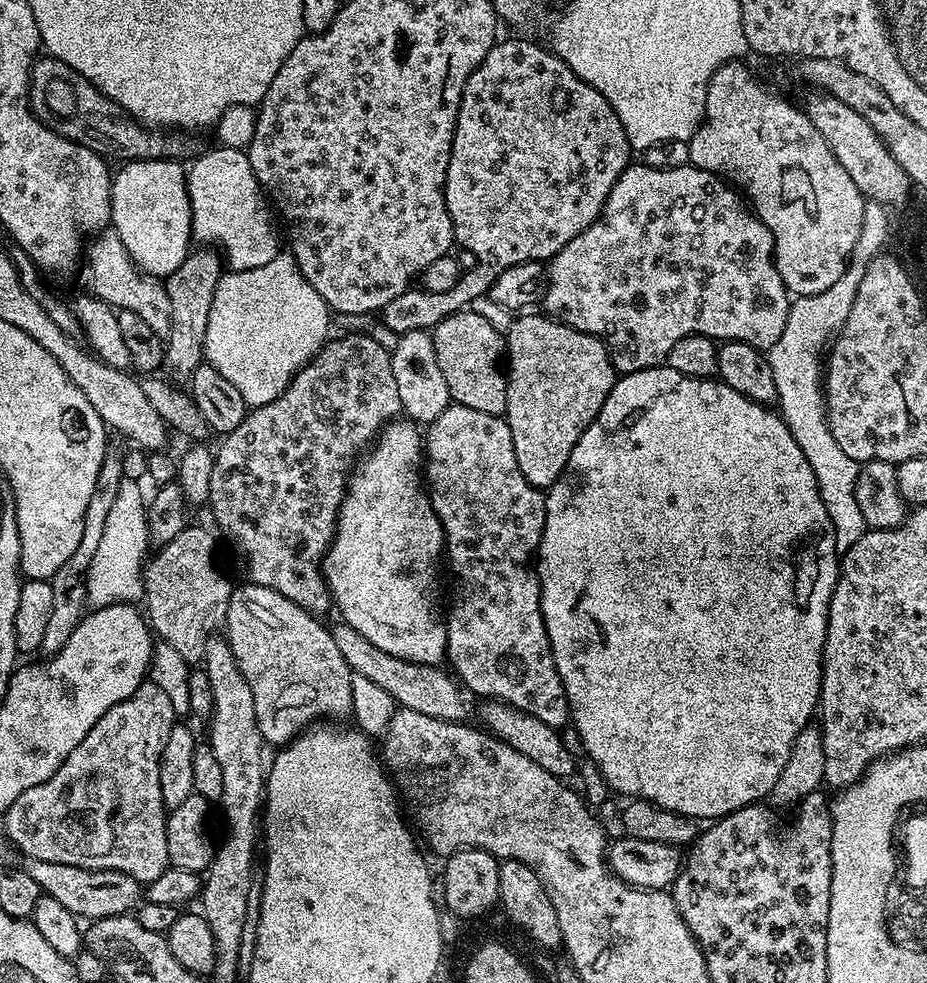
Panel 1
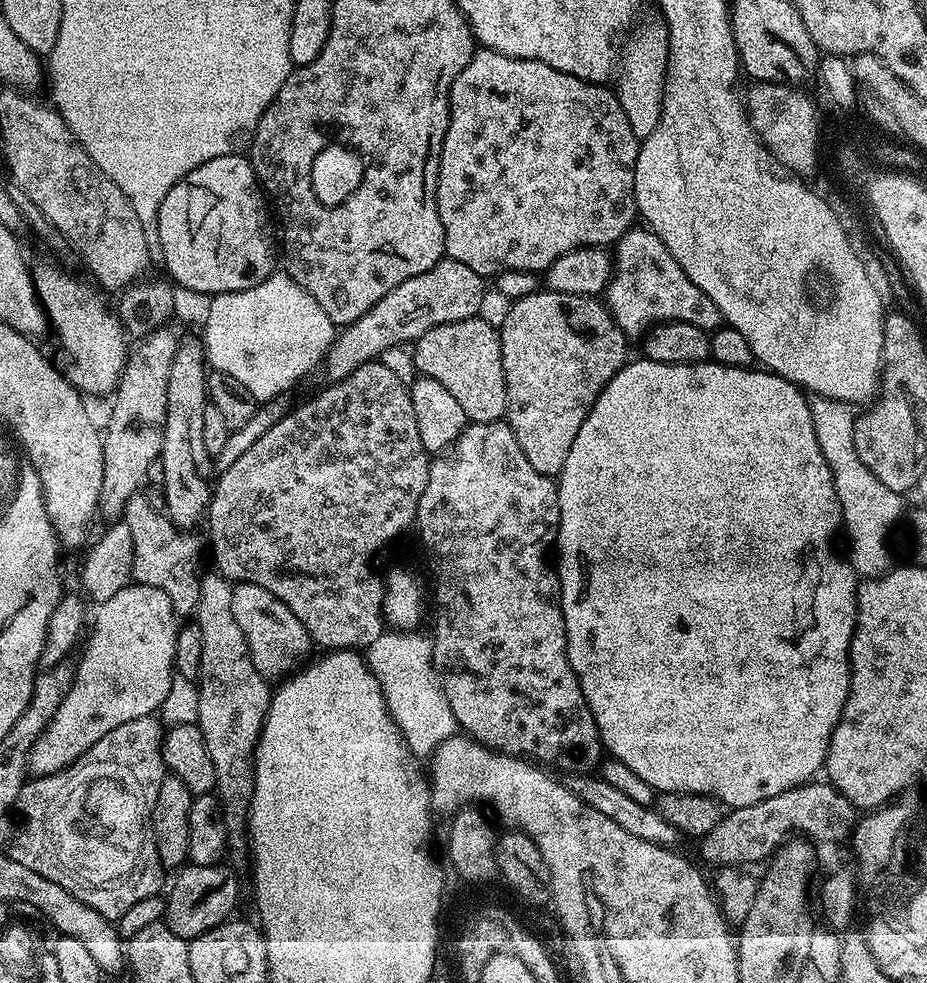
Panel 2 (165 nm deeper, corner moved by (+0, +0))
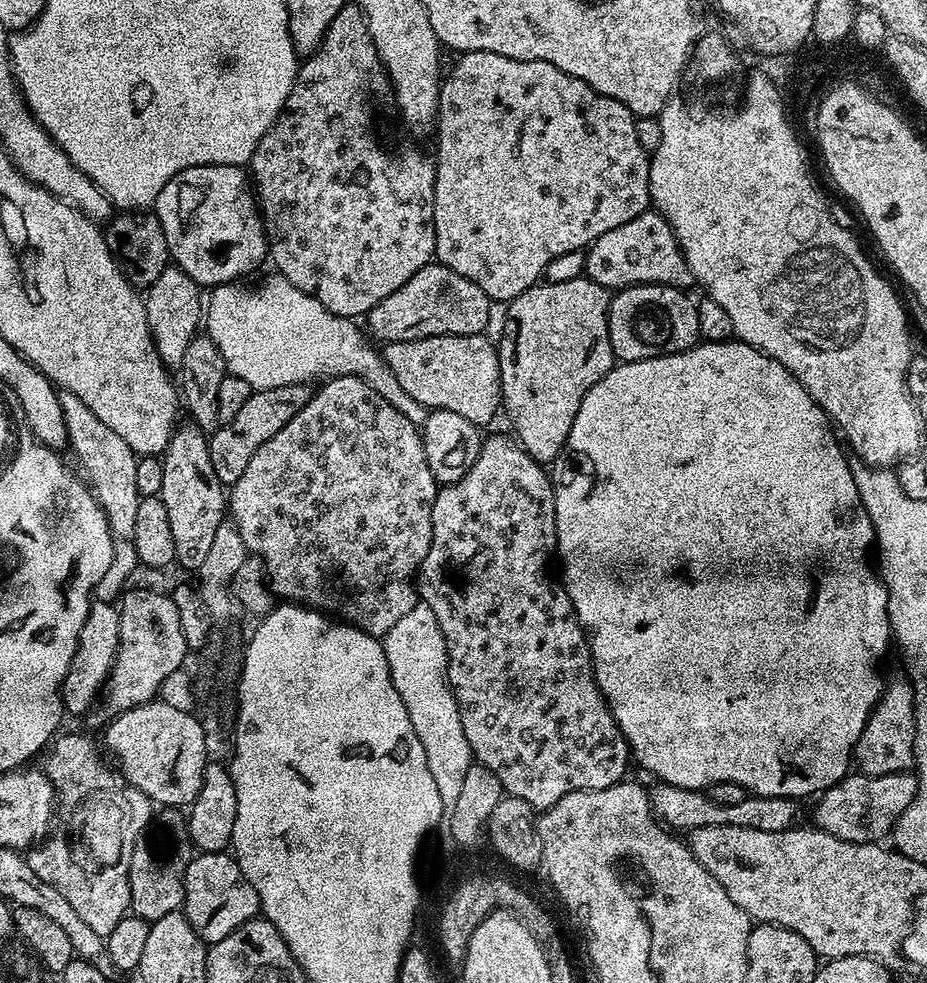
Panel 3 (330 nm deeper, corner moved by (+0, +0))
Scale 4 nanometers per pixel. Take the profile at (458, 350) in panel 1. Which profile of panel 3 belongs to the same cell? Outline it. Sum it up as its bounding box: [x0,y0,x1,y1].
[382,334,501,426]

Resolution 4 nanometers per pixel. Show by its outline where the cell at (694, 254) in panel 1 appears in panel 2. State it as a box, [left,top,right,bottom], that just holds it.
[606,226,721,338]

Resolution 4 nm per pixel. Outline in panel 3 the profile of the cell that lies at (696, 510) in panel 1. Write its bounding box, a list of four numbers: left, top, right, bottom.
[550,338,892,798]

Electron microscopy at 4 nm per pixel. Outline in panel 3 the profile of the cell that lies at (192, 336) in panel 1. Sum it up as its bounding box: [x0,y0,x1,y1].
[159,423,226,570]

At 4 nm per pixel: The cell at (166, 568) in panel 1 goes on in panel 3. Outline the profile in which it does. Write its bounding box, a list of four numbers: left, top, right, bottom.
[60,391,141,540]

